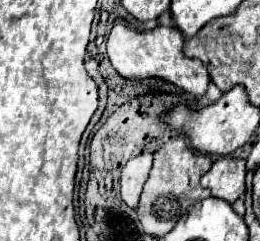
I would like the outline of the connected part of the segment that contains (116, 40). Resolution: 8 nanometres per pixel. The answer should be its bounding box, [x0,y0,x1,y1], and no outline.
[107,25,209,95]

